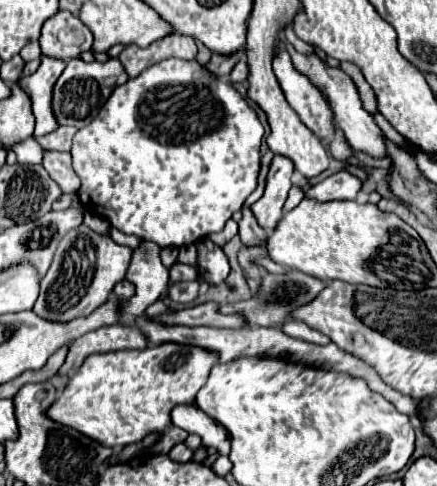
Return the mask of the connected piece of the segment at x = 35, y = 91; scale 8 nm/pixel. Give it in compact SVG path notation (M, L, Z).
M42 56L40 68L32 76L22 76L20 86L28 92L32 100L32 110L36 116L34 138L46 136L58 128L56 118L52 116L52 84L56 84L56 76L66 68L66 62L52 56Z

